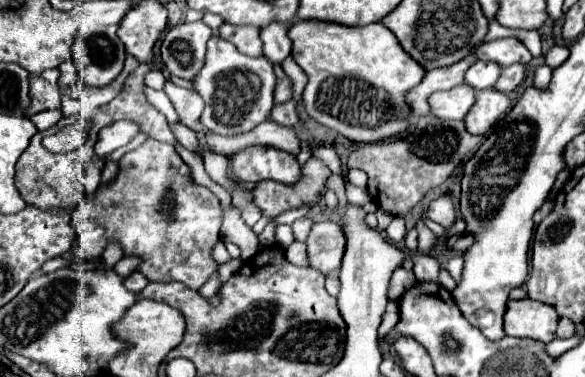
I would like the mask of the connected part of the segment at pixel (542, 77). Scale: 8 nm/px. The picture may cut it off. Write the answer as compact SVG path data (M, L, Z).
M540 64L534 70L534 86L536 88L546 88L548 82L550 82L550 76L552 76L552 68L546 66L546 64Z

